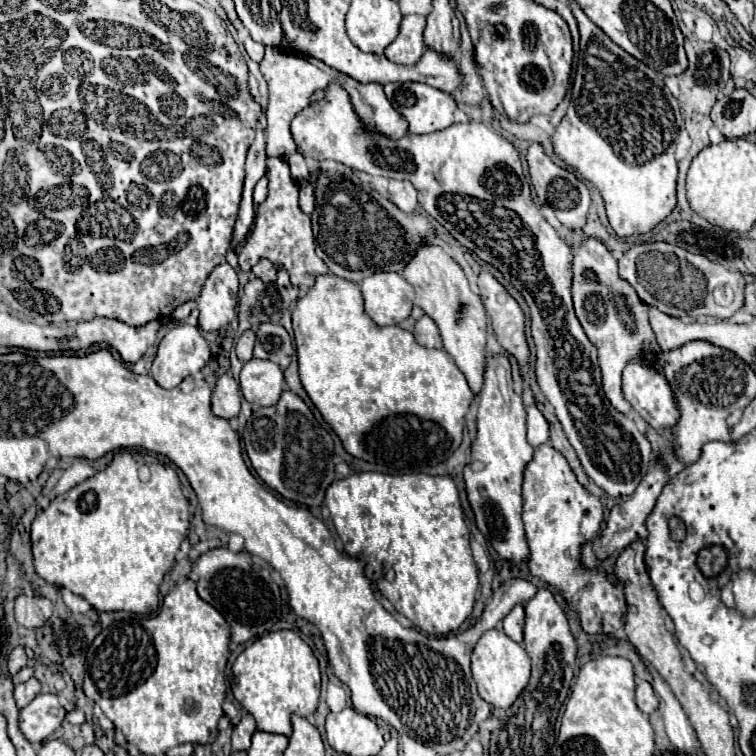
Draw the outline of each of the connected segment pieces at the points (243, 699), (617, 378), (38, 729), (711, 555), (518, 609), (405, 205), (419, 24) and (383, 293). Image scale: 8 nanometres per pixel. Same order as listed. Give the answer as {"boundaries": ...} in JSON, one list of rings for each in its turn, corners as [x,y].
{"boundaries":[[[[272,631],[246,647],[234,667],[230,689],[234,699],[256,719],[258,729],[266,733],[292,735],[290,717],[310,717],[318,707],[320,669],[312,649],[294,631]]],[[[598,239],[584,241],[572,259],[572,299],[580,325],[584,327],[588,339],[598,349],[598,361],[602,369],[602,389],[616,411],[634,417],[632,407],[622,397],[622,369],[628,359],[644,353],[646,361],[654,361],[660,347],[648,323],[648,305],[640,301],[634,287],[620,279],[618,263]]],[[[42,693],[36,695],[36,699],[24,709],[20,709],[18,727],[30,743],[42,743],[60,727],[64,715],[66,711],[60,705],[58,695]]],[[[720,545],[704,547],[698,553],[696,565],[698,565],[698,569],[700,569],[700,573],[704,577],[718,577],[726,569],[726,565],[728,565],[728,553]]],[[[514,605],[514,609],[504,617],[504,633],[516,641],[518,645],[522,645],[522,629],[524,629],[524,607],[522,605]]],[[[390,179],[388,195],[390,195],[392,203],[398,205],[398,209],[402,209],[402,211],[406,211],[406,213],[416,211],[416,203],[418,203],[418,201],[416,201],[416,189],[414,189],[412,183]]],[[[406,15],[400,23],[398,37],[386,47],[384,55],[392,63],[404,63],[404,65],[416,63],[424,53],[424,39],[422,39],[424,23],[426,19],[422,15]]],[[[378,271],[362,281],[364,309],[378,325],[398,325],[410,317],[414,287],[400,273]]]]}

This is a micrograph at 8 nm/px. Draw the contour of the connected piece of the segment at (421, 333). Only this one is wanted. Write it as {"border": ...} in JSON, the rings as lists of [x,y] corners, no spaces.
{"border":[[[424,315],[422,319],[418,319],[416,323],[416,329],[414,329],[414,337],[420,345],[424,347],[434,347],[434,349],[442,349],[442,339],[440,339],[440,333],[438,333],[438,327],[436,323]]]}

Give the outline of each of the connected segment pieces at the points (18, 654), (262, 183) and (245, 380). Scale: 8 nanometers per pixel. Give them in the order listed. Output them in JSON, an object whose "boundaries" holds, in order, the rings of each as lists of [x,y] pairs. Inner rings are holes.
{"boundaries":[[[[16,647],[16,649],[10,653],[10,657],[8,657],[8,671],[10,671],[10,675],[14,675],[14,673],[18,673],[22,667],[26,667],[26,663],[28,663],[28,657],[26,657],[24,647]]],[[[262,177],[254,187],[254,205],[260,205],[268,193],[268,177]]],[[[250,359],[240,373],[240,389],[248,403],[262,407],[276,405],[284,391],[282,369],[264,359]]]]}

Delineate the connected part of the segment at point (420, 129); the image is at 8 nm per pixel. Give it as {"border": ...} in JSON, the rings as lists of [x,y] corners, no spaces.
{"border":[[[388,83],[384,93],[410,123],[410,133],[434,133],[454,123],[456,103],[440,89],[424,83]]]}

